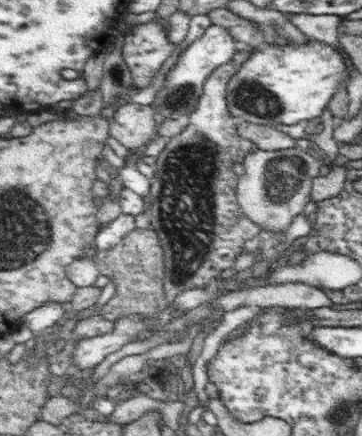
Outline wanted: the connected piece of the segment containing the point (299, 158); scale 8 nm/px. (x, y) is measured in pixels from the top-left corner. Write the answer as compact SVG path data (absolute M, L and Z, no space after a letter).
M294 147L278 151L256 148L244 157L244 174L237 183L237 200L246 217L266 231L285 231L296 215L306 212L313 179L323 162Z

